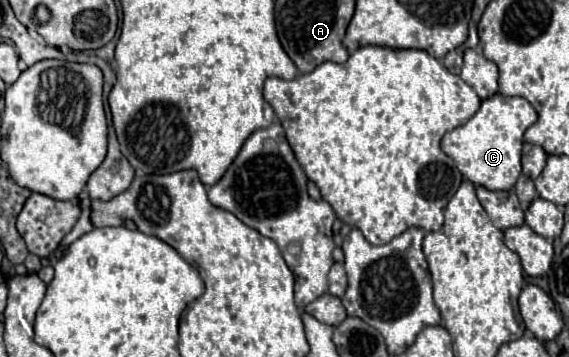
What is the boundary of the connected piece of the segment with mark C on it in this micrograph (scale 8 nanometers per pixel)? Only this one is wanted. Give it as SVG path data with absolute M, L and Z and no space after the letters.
M500 93L482 101L478 113L464 125L448 131L442 137L442 151L454 159L458 171L474 185L490 191L508 191L514 187L522 167L520 153L524 131L538 119L534 107L524 97L504 97Z

